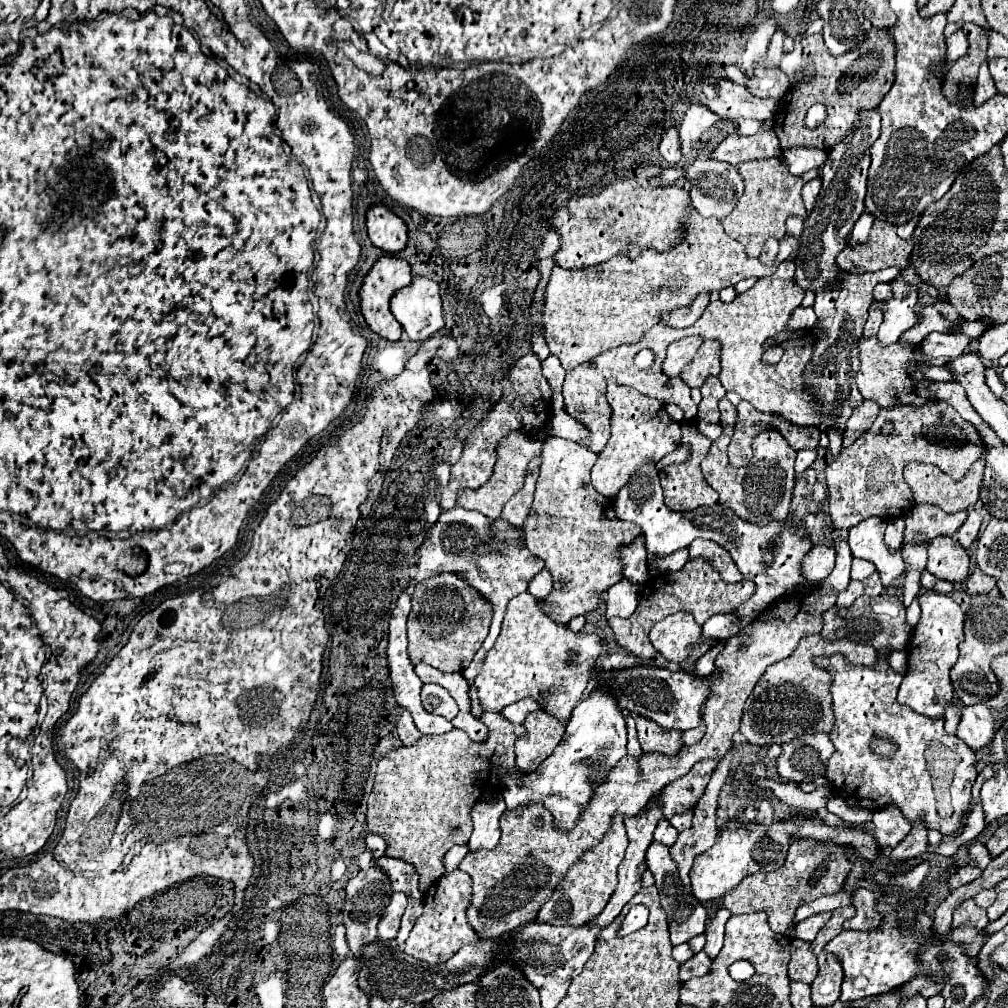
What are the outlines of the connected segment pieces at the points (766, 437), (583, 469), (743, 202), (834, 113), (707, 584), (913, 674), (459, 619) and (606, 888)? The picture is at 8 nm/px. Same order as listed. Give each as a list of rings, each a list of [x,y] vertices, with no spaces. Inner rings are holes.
[[[727,398],[719,400],[719,412],[721,412],[721,426],[723,426],[723,434],[713,440],[707,456],[701,462],[701,472],[707,480],[707,484],[717,490],[719,494],[719,504],[731,508],[737,516],[741,516],[743,520],[755,522],[759,526],[771,522],[771,520],[779,520],[785,522],[789,518],[789,504],[791,504],[791,496],[793,496],[793,448],[787,444],[785,438],[781,438],[781,434],[777,430],[765,430],[761,432],[755,440],[753,440],[753,458],[749,462],[749,466],[745,468],[733,468],[727,460],[727,446],[731,442],[733,436],[733,422],[735,422],[735,408],[729,408],[731,412],[731,422],[723,424],[723,418],[727,416],[727,406],[731,402]]]
[[[551,436],[543,444],[543,464],[541,472],[537,478],[537,490],[535,490],[535,500],[531,506],[531,512],[525,520],[525,544],[529,552],[537,558],[541,558],[547,566],[547,570],[553,576],[553,590],[551,594],[543,600],[543,610],[555,618],[555,622],[569,624],[571,618],[593,612],[599,602],[601,594],[623,580],[623,568],[621,568],[621,558],[619,558],[619,548],[635,542],[637,536],[643,536],[639,528],[631,522],[619,520],[611,512],[611,502],[591,486],[589,472],[595,464],[597,456],[589,452],[587,448],[579,446],[577,442],[567,442],[563,438]]]
[[[783,158],[743,162],[737,166],[737,170],[739,170],[741,178],[745,180],[745,194],[739,198],[735,210],[729,216],[721,218],[721,226],[731,238],[735,238],[743,244],[745,254],[749,258],[757,258],[763,248],[763,242],[767,238],[777,238],[777,240],[783,238],[787,216],[807,216],[803,200],[801,200],[801,188],[803,188],[803,184],[807,184],[809,180],[813,180],[817,176],[817,170],[809,170],[801,178],[795,178],[789,174],[787,162]]]
[[[871,28],[865,34],[864,42],[867,44],[861,44],[843,56],[833,56],[829,54],[821,34],[811,34],[811,36],[801,38],[803,56],[813,62],[815,74],[811,78],[795,82],[787,90],[787,94],[779,100],[779,106],[773,116],[773,130],[783,150],[793,148],[793,146],[829,150],[831,146],[839,144],[849,134],[857,118],[857,112],[861,108],[873,110],[879,106],[879,102],[891,90],[893,80],[895,80],[895,42],[887,34],[887,30],[877,30],[877,28]],[[817,102],[825,104],[827,116],[821,122],[821,126],[811,130],[805,126],[805,114]]]
[[[695,558],[695,560],[689,560],[679,572],[659,574],[649,582],[645,582],[637,610],[629,618],[611,618],[609,626],[615,634],[615,640],[623,648],[627,648],[631,654],[639,658],[653,658],[657,656],[657,652],[649,642],[649,630],[653,628],[655,622],[679,610],[685,610],[685,612],[691,612],[699,624],[705,624],[705,620],[711,618],[713,614],[735,610],[739,604],[749,600],[753,592],[755,592],[755,584],[751,580],[727,584],[721,580],[721,576],[713,570],[713,566],[705,558]]]
[[[921,592],[917,596],[921,606],[921,620],[915,626],[911,648],[909,648],[909,664],[911,670],[905,674],[897,700],[911,710],[929,716],[929,718],[941,718],[945,712],[947,702],[955,698],[953,686],[949,680],[949,670],[957,662],[957,646],[963,642],[963,620],[965,612],[957,602],[951,600],[951,596],[937,594],[937,592]]]
[[[439,574],[415,586],[413,610],[407,618],[409,660],[425,662],[441,672],[461,672],[487,638],[491,624],[491,602],[455,574]]]
[[[615,814],[615,818],[611,820],[611,830],[607,830],[603,840],[595,844],[591,850],[587,850],[587,854],[581,854],[579,862],[575,862],[571,870],[567,870],[563,882],[559,882],[559,886],[553,890],[549,902],[541,906],[537,920],[553,926],[583,926],[585,922],[601,914],[601,910],[605,908],[617,886],[617,868],[625,856],[625,848],[627,848],[627,834],[623,818]]]

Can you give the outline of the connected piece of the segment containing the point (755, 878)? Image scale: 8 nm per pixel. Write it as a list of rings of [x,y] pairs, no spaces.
[[[793,838],[793,848],[789,848],[787,860],[779,870],[757,872],[743,878],[735,890],[723,896],[723,906],[731,914],[749,914],[763,910],[767,912],[769,928],[777,934],[785,934],[795,918],[797,906],[839,892],[851,866],[853,864],[847,858],[843,846],[837,846],[833,842],[815,842],[811,838]]]

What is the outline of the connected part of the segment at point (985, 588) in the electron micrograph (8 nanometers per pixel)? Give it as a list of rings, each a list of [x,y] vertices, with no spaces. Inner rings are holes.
[[[975,568],[973,574],[967,576],[965,586],[967,586],[969,594],[987,594],[987,592],[991,592],[995,588],[995,580],[991,576],[983,574],[979,568]]]

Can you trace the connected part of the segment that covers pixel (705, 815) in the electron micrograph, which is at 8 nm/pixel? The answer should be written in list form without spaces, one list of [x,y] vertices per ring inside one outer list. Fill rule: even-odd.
[[[729,752],[721,762],[717,765],[717,768],[713,772],[709,781],[709,786],[705,788],[705,794],[701,796],[701,800],[697,802],[695,806],[695,814],[693,814],[693,822],[691,822],[691,828],[687,832],[681,832],[675,840],[675,844],[671,846],[671,858],[677,862],[679,866],[679,876],[683,880],[683,886],[685,890],[691,890],[691,882],[689,882],[689,870],[691,870],[691,864],[693,864],[693,858],[703,854],[705,850],[709,850],[715,840],[717,840],[717,826],[715,826],[715,810],[717,810],[717,796],[719,796],[719,790],[721,786],[725,784],[729,775],[729,768],[731,767],[731,758],[733,758],[733,752]]]

